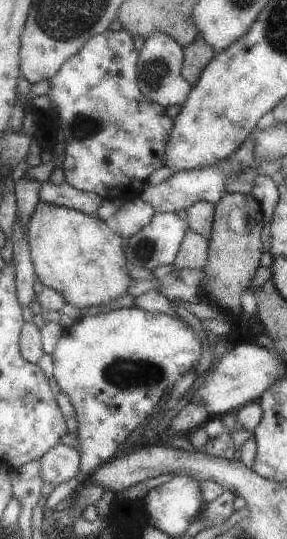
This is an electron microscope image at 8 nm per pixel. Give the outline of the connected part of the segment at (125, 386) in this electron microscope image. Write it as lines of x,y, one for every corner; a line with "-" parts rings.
124,307
79,317
73,324
63,328
55,348
50,352
53,364
52,376
59,390
68,396
70,406
74,410
79,464
74,477
57,485
46,496
44,510
51,511
58,502
67,498
94,469
113,457
115,450
119,449
131,431
153,413
153,408
157,406
161,394
169,389
183,373
194,368
200,356
199,339
183,320
161,313
150,313
138,307

